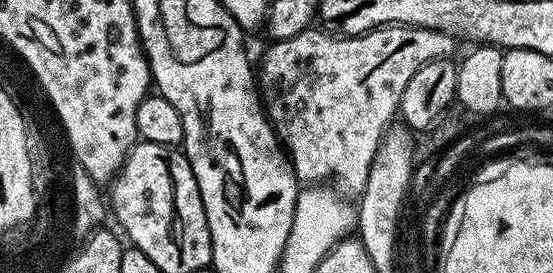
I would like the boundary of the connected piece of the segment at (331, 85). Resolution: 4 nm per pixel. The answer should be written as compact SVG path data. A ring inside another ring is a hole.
M384 26L355 38L331 36L311 28L300 32L300 36L292 36L292 40L274 42L262 58L262 70L260 66L256 81L266 116L294 166L299 183L332 184L337 193L350 200L362 195L372 160L399 113L398 105L404 88L408 88L408 80L412 80L424 64L449 59L454 46L455 39L450 35L419 26Z

